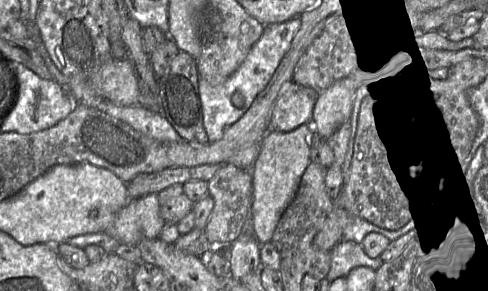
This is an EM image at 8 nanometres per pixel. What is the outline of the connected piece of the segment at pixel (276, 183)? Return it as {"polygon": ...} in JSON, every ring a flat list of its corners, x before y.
{"polygon":[[313,121,291,131,267,131,260,142,260,154,252,168,254,235,262,245,269,242,283,213,295,198,301,178,311,162]]}

